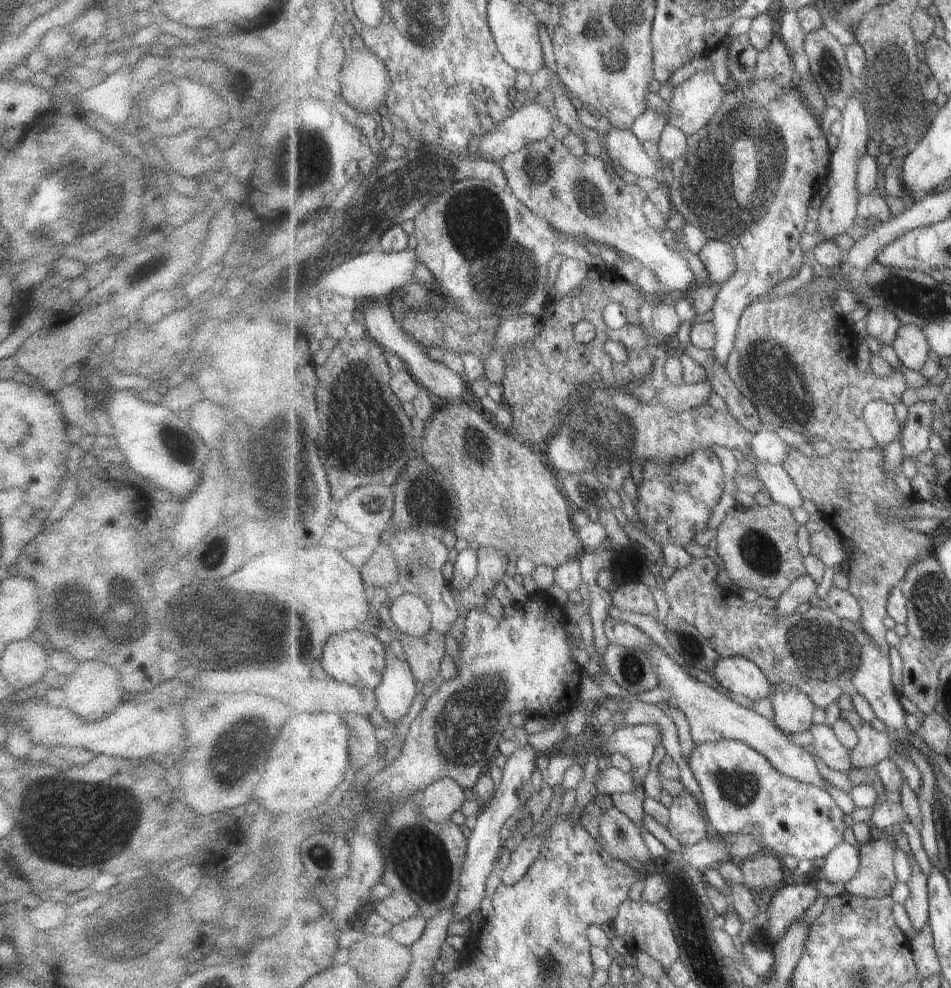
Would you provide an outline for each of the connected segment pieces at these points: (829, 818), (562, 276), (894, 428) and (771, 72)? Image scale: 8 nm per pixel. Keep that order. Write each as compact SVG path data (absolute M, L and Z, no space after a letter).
M721 739L718 741L705 741L696 744L688 758L688 764L696 782L701 788L702 799L704 800L704 808L708 820L712 824L712 828L716 830L719 835L748 834L754 836L764 846L763 854L773 854L781 858L785 855L793 855L799 860L805 860L805 858L809 859L814 864L819 863L834 848L839 847L841 843L845 842L843 836L845 836L845 832L847 832L847 824L845 824L846 812L836 803L832 793L830 793L827 788L819 788L818 786L810 785L784 775L773 766L772 761L770 761L768 757L763 756L757 749L749 746L746 742L737 739Z
M566 257L561 263L557 280L548 293L548 301L563 298L585 280L591 267L580 258Z
M876 400L864 408L864 421L877 444L887 446L897 438L904 425L895 414L895 406L884 400Z
M780 32L773 37L771 44L758 56L758 67L749 83L766 78L775 79L782 87L796 83L796 72L791 52L789 52Z

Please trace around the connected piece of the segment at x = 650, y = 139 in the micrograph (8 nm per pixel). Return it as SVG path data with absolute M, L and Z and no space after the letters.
M651 107L633 123L631 130L638 136L647 154L657 163L662 163L660 138L668 122L669 113Z

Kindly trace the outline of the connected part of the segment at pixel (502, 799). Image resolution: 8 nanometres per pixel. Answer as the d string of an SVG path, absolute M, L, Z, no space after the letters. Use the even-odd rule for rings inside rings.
M530 746L517 748L517 750L508 757L504 768L503 776L499 786L496 789L492 799L484 805L482 814L478 817L477 824L473 827L471 835L468 838L468 848L465 854L465 863L460 875L461 891L453 907L455 912L455 922L467 920L475 910L480 910L481 902L485 900L485 890L487 890L487 878L492 873L497 872L496 864L498 857L504 847L504 839L501 837L503 828L506 828L505 822L511 819L511 814L515 814L523 804L527 805L531 798L534 788L531 785L531 776L537 770L538 751Z

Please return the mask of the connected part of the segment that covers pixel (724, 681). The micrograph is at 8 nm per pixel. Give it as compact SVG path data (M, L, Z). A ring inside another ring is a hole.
M742 656L721 657L713 676L727 692L741 694L752 701L767 696L771 698L775 690L763 669L756 662Z

